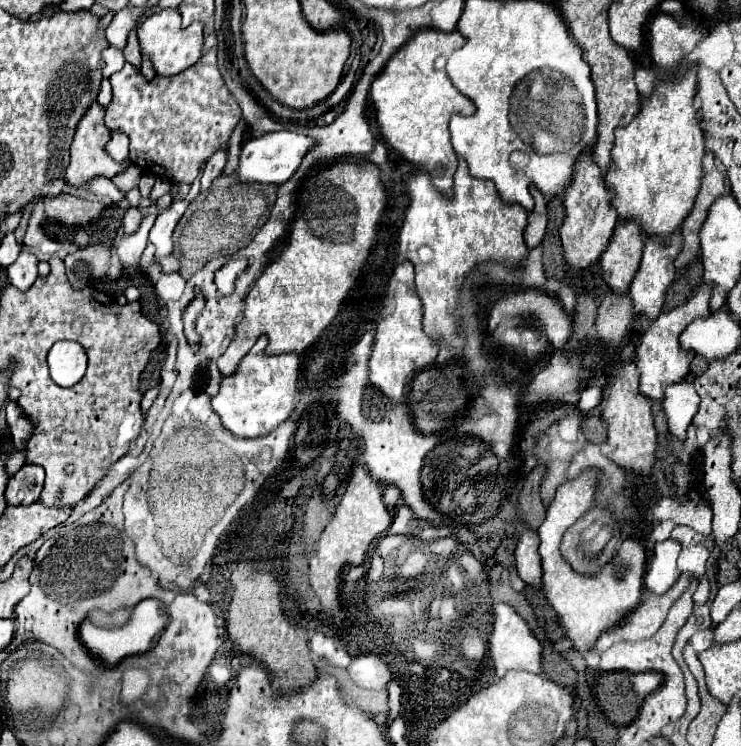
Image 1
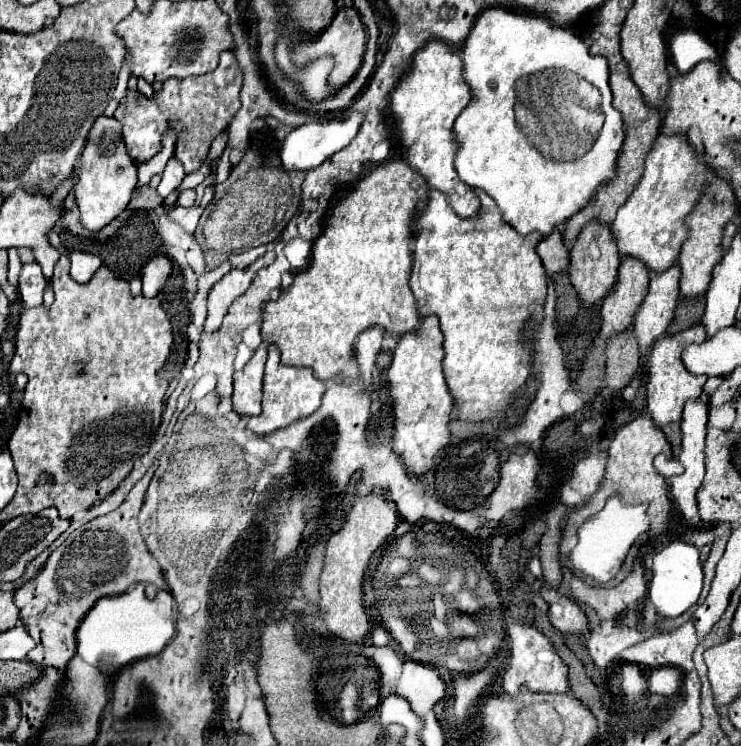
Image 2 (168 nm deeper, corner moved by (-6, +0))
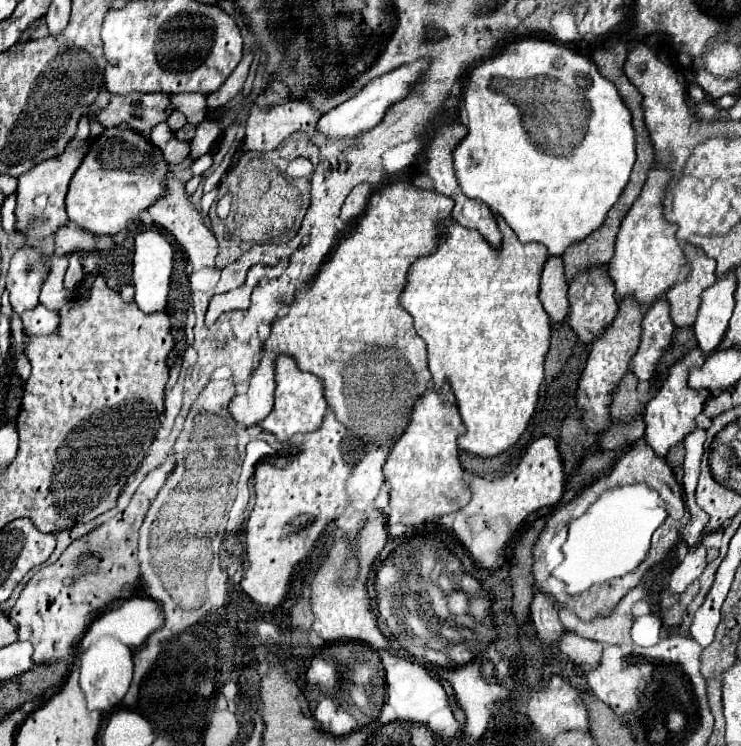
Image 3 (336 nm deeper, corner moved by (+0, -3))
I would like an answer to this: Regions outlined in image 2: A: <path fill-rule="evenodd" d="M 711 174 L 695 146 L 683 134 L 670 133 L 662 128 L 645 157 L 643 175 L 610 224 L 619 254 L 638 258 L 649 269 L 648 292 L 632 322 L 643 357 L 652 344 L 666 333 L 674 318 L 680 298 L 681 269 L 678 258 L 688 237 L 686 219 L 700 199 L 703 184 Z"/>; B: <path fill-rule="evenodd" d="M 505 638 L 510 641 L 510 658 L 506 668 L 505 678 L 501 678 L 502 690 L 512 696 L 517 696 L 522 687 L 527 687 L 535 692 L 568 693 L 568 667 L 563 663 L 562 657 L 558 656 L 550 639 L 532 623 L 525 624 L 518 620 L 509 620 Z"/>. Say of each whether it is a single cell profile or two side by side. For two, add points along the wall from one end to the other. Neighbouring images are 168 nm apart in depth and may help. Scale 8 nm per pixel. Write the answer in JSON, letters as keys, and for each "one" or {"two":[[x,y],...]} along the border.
{"A":{"two":[[677,263],[675,262],[660,271],[649,269]]},"B":"one"}

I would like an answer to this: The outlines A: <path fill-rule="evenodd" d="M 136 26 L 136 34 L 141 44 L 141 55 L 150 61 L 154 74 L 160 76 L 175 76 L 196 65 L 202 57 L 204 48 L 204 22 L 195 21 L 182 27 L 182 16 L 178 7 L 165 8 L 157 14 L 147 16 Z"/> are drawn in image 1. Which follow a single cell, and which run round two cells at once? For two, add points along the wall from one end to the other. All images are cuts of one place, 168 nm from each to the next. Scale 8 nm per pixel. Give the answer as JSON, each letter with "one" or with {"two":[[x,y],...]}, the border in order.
{"A":"one"}

